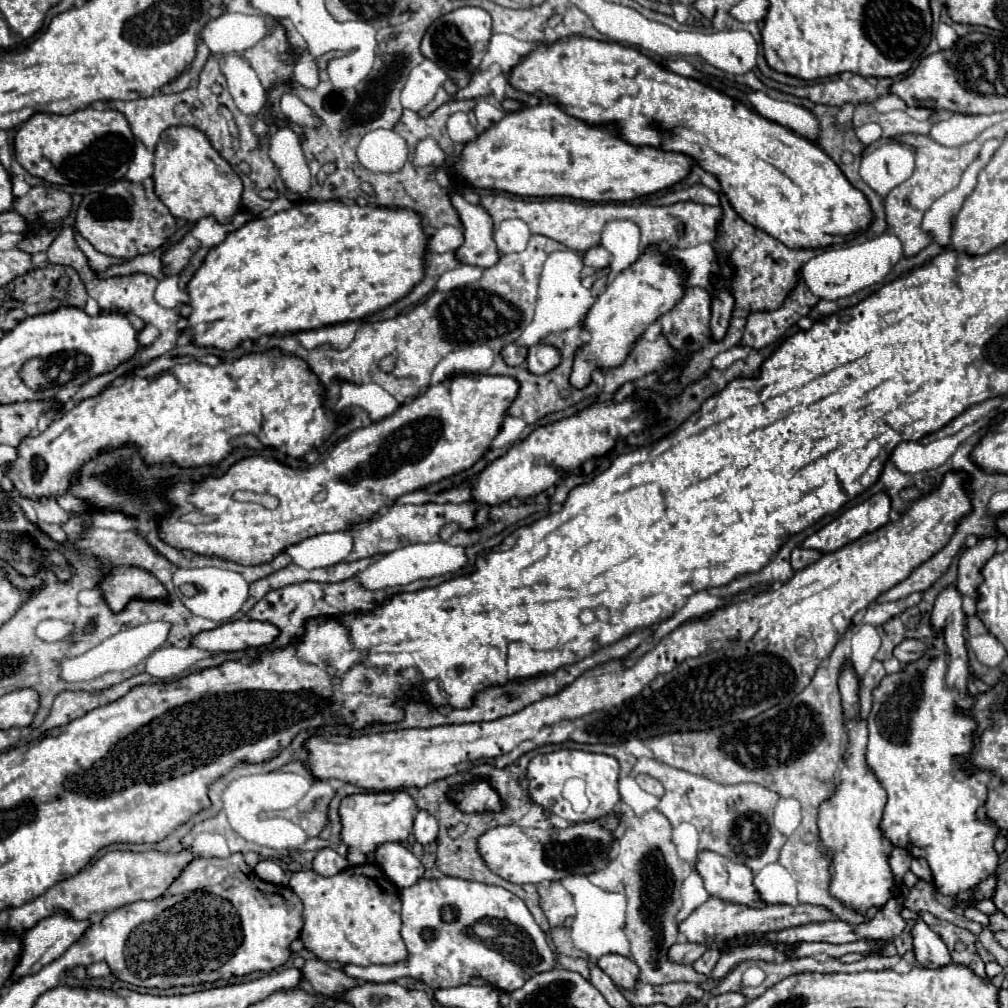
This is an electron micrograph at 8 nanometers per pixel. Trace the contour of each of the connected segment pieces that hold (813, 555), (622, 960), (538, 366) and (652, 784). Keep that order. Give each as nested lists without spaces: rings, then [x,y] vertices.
[[[794,548],[792,554],[790,554],[790,564],[792,564],[792,570],[802,570],[806,568],[808,564],[816,562],[822,554],[816,552],[816,550],[804,550],[804,548]]]
[[[606,954],[598,960],[598,966],[614,980],[616,986],[624,990],[634,990],[638,982],[638,966],[626,956],[620,954]]]
[[[536,344],[528,348],[526,356],[526,368],[532,374],[546,374],[548,370],[556,368],[560,364],[560,352],[554,346],[548,344]]]
[[[638,774],[638,776],[636,776],[636,782],[640,784],[642,790],[646,790],[646,792],[650,792],[650,794],[654,794],[654,796],[662,796],[662,794],[664,794],[662,784],[660,784],[656,778],[648,776],[648,774]]]

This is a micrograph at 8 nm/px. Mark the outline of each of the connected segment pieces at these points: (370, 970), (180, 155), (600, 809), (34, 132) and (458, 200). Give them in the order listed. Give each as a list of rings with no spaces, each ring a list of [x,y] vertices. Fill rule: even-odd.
[[[442,876],[438,880],[422,878],[418,884],[400,890],[400,898],[402,898],[402,938],[410,952],[408,962],[400,962],[394,966],[366,966],[366,968],[344,964],[342,966],[344,974],[356,980],[374,980],[374,982],[388,982],[408,976],[420,980],[432,990],[462,984],[486,984],[504,992],[512,992],[520,988],[530,976],[558,968],[558,958],[550,948],[550,944],[546,942],[546,934],[534,922],[530,910],[518,896],[514,896],[504,888],[464,878]]]
[[[172,126],[168,128],[154,150],[154,184],[156,184],[156,194],[158,198],[168,206],[170,214],[174,218],[182,218],[186,222],[196,222],[204,216],[214,216],[216,222],[228,224],[236,212],[240,210],[240,198],[242,198],[242,180],[240,176],[232,170],[232,166],[210,146],[208,138],[190,126]]]
[[[562,748],[562,750],[550,752],[550,754],[538,754],[530,760],[528,772],[526,772],[526,780],[528,780],[526,790],[528,790],[528,796],[534,804],[538,804],[544,810],[576,824],[576,822],[596,820],[596,818],[606,816],[614,810],[614,806],[620,802],[618,772],[620,772],[620,766],[618,766],[616,758],[612,758],[612,756]],[[570,778],[580,778],[580,780],[586,782],[584,796],[586,796],[588,802],[582,804],[582,800],[574,798],[574,804],[572,804],[568,798],[564,798],[564,784]]]
[[[84,108],[68,116],[58,114],[34,114],[26,120],[14,138],[16,160],[32,174],[52,184],[70,184],[70,186],[92,186],[92,184],[112,184],[126,176],[128,164],[134,158],[136,138],[128,126],[128,120],[118,110],[94,110]]]
[[[458,190],[450,192],[450,200],[462,220],[462,230],[464,230],[464,242],[456,250],[456,260],[480,268],[494,266],[500,254],[492,238],[494,236],[492,218],[488,218],[488,212],[480,204],[468,202],[466,196]]]

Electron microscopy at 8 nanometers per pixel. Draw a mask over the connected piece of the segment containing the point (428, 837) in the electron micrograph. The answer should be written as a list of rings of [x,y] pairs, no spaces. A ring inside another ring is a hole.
[[[420,810],[416,814],[416,820],[414,820],[414,838],[416,838],[416,842],[426,846],[426,844],[436,840],[436,834],[438,834],[436,818],[432,814],[428,814],[426,810]]]

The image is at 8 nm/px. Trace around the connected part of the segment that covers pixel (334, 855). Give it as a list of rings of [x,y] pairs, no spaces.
[[[322,848],[312,860],[312,870],[320,876],[332,876],[342,872],[348,866],[348,860],[340,856],[334,848]]]

